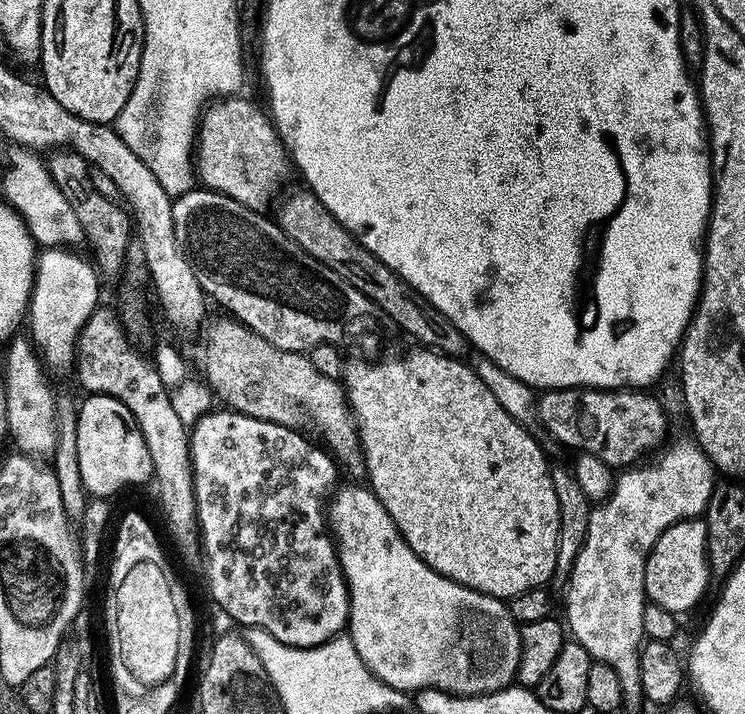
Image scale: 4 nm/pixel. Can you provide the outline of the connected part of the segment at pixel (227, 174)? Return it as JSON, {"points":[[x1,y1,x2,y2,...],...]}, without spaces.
{"points":[[233,94,209,103,198,121,194,168,203,187,221,192,234,202,242,202,251,212,267,213,276,187,293,171,287,148,276,133,269,113,263,107]]}

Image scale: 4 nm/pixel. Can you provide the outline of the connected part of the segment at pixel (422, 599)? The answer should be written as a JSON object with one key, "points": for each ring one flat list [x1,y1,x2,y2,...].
{"points":[[374,502,374,553,359,562,354,561,354,554,358,552,344,550,344,561,340,563,350,589,350,610,346,632,351,637,362,662,382,683,388,684,401,694,408,692,412,694,422,688,437,688,454,696,487,696,490,692,497,692,499,688,509,687,516,680,516,671,520,665,520,625,516,623,507,603,501,597,488,596,485,592,468,588,435,572,425,560,420,560,412,553,410,546,402,539,396,523,380,502]]}

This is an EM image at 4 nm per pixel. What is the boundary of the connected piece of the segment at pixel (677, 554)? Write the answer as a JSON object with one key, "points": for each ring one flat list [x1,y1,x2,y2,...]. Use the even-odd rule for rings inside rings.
{"points":[[702,518,680,520,670,525,648,555,644,575,645,597,664,610,677,614,688,611,703,596,712,576,707,547,706,524],[689,554,694,554,694,558]]}

